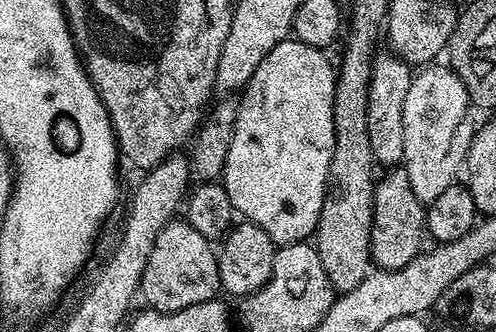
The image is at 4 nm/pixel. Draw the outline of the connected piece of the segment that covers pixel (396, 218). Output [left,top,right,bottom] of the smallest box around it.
[369,172,427,270]

